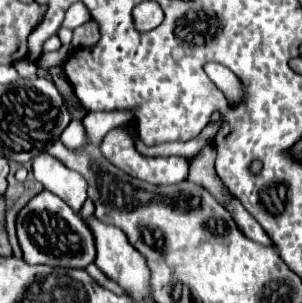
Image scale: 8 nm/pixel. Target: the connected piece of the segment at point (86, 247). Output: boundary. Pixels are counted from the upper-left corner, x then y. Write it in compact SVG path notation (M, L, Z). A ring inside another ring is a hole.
M42 190L18 212L16 216L16 236L22 250L22 258L28 264L48 264L48 266L68 266L68 268L86 268L96 258L96 248L90 228L84 220L68 208L58 196Z

